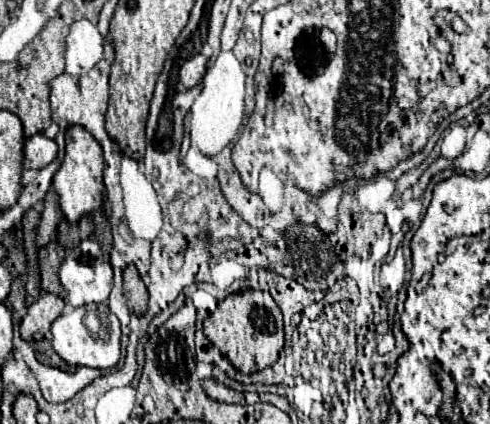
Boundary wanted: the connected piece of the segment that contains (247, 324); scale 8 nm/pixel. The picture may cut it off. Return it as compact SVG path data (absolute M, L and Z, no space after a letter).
M247 289L225 297L217 305L217 311L209 315L209 319L205 319L203 329L207 339L225 357L229 357L231 365L243 375L251 375L263 371L265 367L271 367L283 351L283 317L269 291Z

